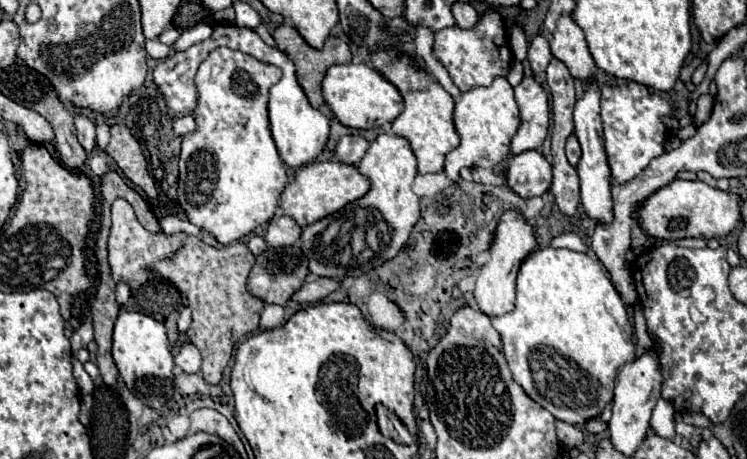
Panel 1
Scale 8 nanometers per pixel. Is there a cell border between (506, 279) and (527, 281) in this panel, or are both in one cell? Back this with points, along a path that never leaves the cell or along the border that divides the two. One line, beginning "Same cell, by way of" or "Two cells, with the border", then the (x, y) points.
Two cells, with the border (491, 319), (509, 314), (514, 310), (516, 280), (520, 266), (538, 248)

